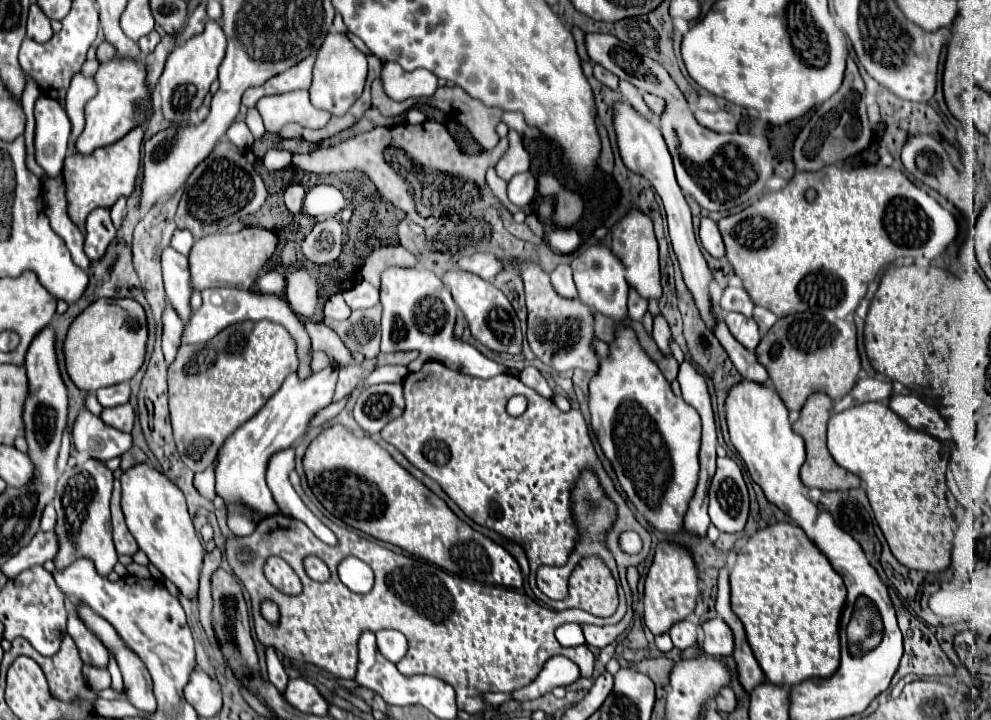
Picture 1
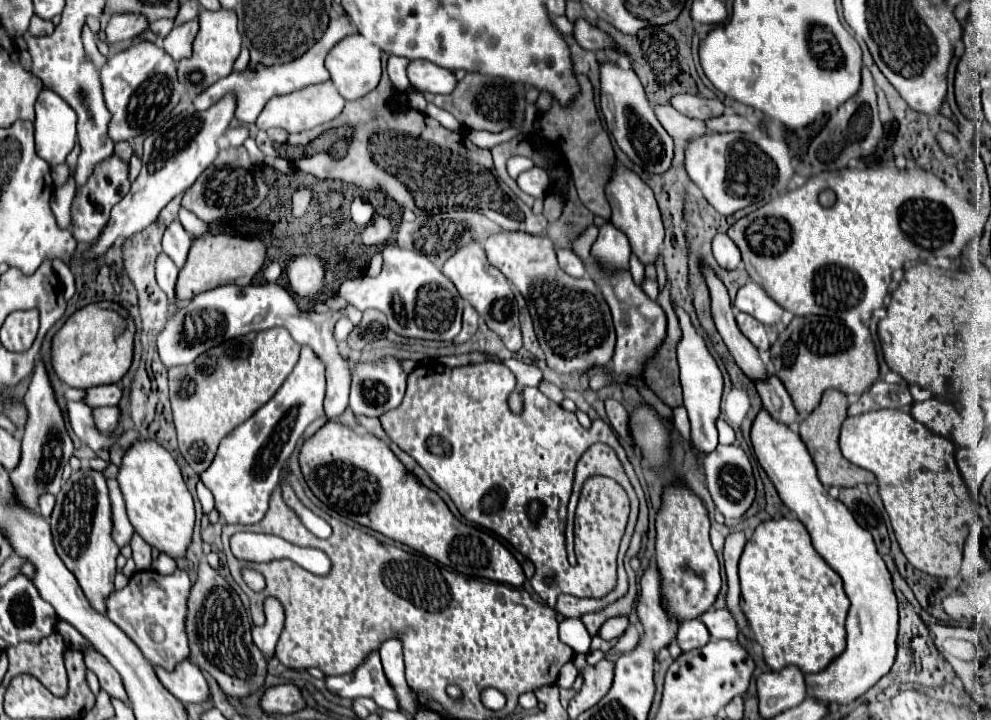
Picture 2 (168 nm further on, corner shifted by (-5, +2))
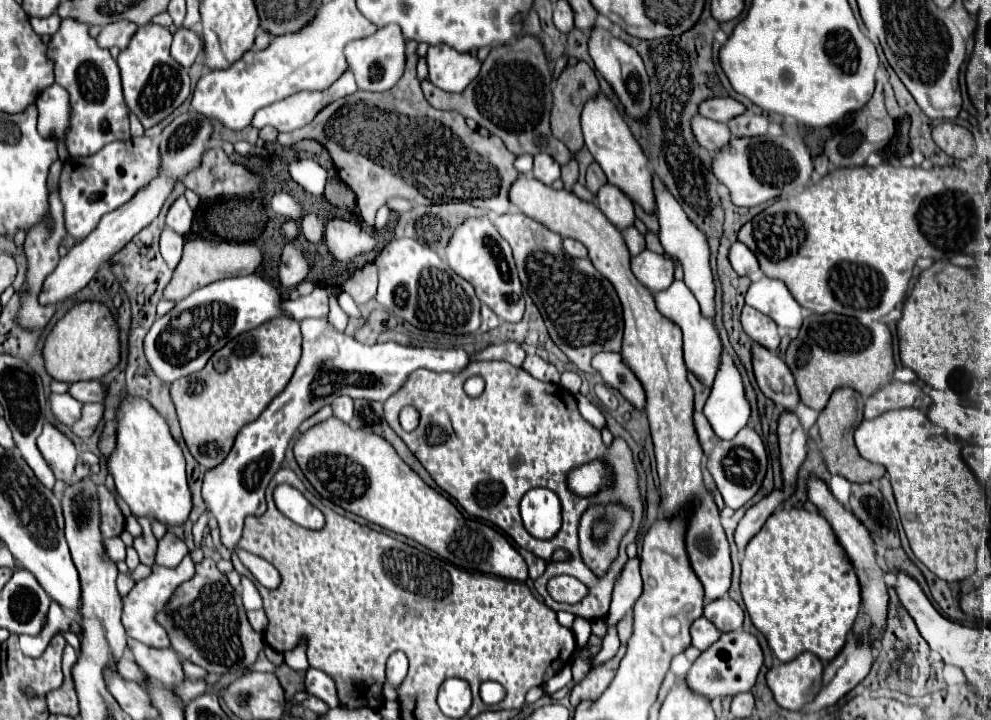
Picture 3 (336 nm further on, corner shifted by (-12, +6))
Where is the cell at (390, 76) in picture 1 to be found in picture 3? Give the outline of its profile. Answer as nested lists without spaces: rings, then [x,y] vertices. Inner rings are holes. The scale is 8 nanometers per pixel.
[[[447,44],[429,46],[429,80],[445,92],[463,92],[479,74],[481,60],[469,52],[457,52]]]

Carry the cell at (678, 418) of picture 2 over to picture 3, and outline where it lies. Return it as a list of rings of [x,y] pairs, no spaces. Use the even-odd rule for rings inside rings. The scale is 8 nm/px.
[[[695,412],[695,424],[697,424],[701,448],[707,456],[707,470],[711,472],[711,476],[717,484],[717,490],[721,492],[725,504],[733,510],[745,506],[755,496],[755,492],[761,488],[761,482],[765,478],[767,452],[765,452],[763,440],[759,438],[759,434],[751,426],[741,428],[733,440],[721,440],[715,436],[711,424],[705,422],[701,412]]]

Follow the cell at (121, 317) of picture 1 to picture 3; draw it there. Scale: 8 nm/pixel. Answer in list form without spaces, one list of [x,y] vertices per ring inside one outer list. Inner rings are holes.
[[[99,302],[75,304],[47,334],[43,360],[47,374],[53,380],[67,384],[77,380],[95,380],[111,372],[119,362],[119,330],[107,306]]]

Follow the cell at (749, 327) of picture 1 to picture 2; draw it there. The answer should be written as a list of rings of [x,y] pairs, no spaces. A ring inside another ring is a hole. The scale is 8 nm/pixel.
[[[742,312],[736,314],[736,322],[738,322],[740,332],[742,332],[758,350],[768,350],[768,348],[770,348],[770,340],[768,340],[768,334],[766,334],[766,328],[764,328],[762,322],[758,322],[758,320],[754,320],[750,314],[742,314]]]

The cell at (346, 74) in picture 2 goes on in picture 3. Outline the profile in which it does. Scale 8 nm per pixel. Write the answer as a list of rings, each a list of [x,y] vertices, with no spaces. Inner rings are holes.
[[[389,24],[379,28],[373,36],[353,40],[345,48],[345,56],[349,62],[349,70],[355,74],[357,86],[361,90],[371,90],[371,92],[383,92],[393,88],[399,78],[403,76],[405,70],[405,36],[397,24]]]

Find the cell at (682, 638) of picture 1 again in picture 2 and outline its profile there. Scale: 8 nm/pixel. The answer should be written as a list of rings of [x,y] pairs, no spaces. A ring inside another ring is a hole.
[[[700,618],[680,622],[678,632],[676,632],[676,644],[678,644],[684,652],[690,652],[690,650],[694,650],[694,648],[704,646],[708,640],[710,640],[708,628],[704,626],[704,622],[702,622]]]

